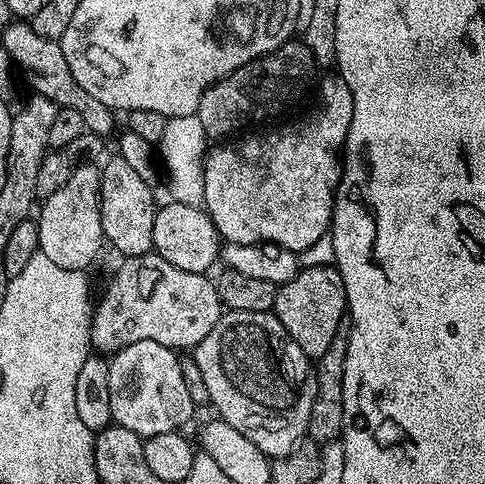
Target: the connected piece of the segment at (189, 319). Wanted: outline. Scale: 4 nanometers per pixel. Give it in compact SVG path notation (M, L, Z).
M154 253L133 255L122 260L123 264L115 271L111 284L103 291L93 307L91 317L91 347L99 353L114 353L125 349L125 345L133 345L137 341L157 341L157 345L165 345L172 349L187 347L194 349L198 343L205 341L209 329L217 325L219 316L225 308L219 299L216 284L207 280L206 274L185 273L185 269L177 269L165 261L165 257Z

